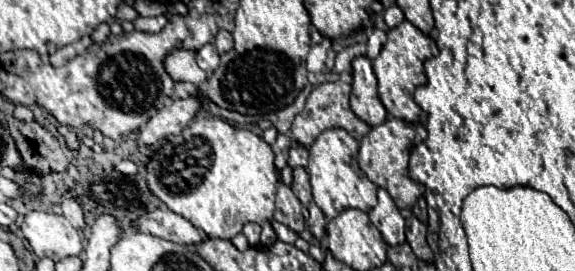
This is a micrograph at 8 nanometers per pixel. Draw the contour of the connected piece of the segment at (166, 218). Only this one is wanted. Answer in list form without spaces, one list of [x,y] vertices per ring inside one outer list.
[[[153,209],[141,215],[139,219],[135,219],[131,227],[135,227],[141,233],[149,233],[173,243],[183,243],[183,245],[189,245],[189,243],[195,245],[207,239],[207,235],[195,229],[185,217],[169,209]]]

